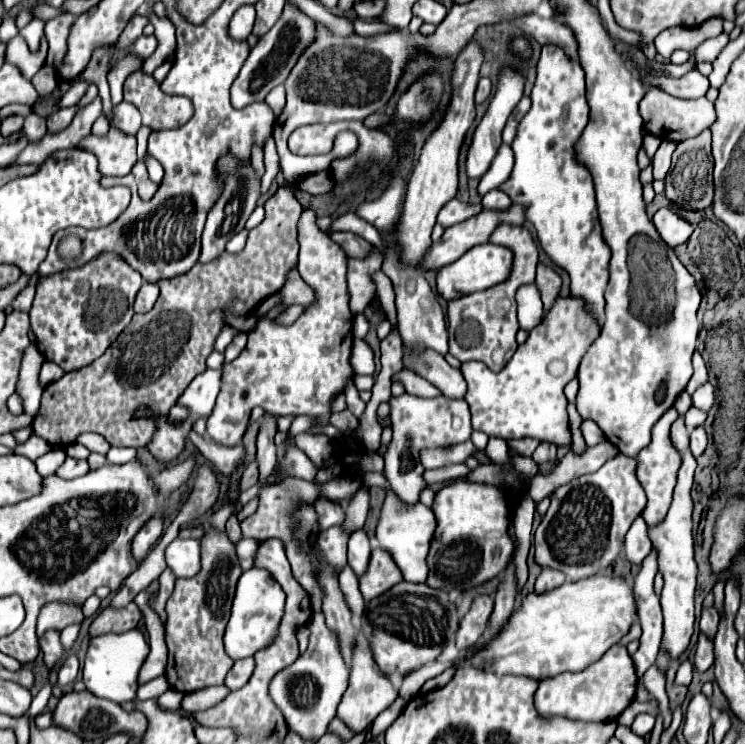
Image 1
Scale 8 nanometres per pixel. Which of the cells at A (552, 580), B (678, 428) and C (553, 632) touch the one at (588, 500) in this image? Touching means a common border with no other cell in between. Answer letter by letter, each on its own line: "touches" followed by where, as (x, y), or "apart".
A: touches (557, 571)
B: apart
C: touches (587, 577)

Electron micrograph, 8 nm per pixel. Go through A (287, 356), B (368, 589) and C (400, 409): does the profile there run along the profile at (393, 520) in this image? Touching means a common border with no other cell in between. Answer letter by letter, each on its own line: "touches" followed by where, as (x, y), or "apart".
A: apart
B: touches (393, 560)
C: touches (395, 494)

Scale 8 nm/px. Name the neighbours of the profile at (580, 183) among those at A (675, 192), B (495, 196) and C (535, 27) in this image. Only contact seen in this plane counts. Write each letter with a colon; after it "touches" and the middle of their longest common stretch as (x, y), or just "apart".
A: apart
B: touches (507, 194)
C: touches (561, 49)

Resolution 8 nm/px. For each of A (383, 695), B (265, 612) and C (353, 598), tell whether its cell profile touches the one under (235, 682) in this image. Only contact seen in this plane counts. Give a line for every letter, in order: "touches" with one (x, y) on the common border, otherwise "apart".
A: apart
B: touches (243, 658)
C: apart

